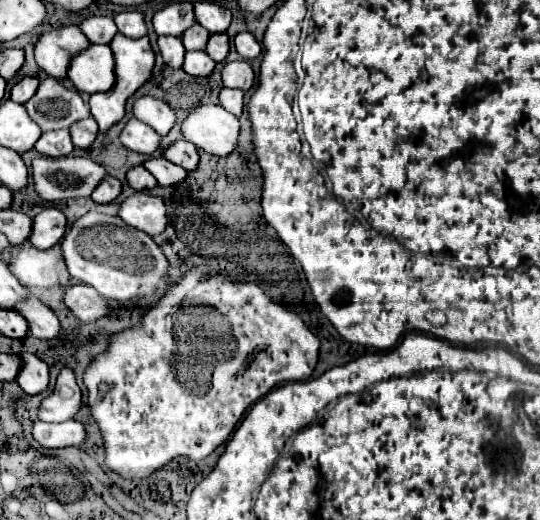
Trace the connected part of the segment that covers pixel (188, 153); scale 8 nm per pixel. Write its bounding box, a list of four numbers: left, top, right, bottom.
[165,140,199,170]

